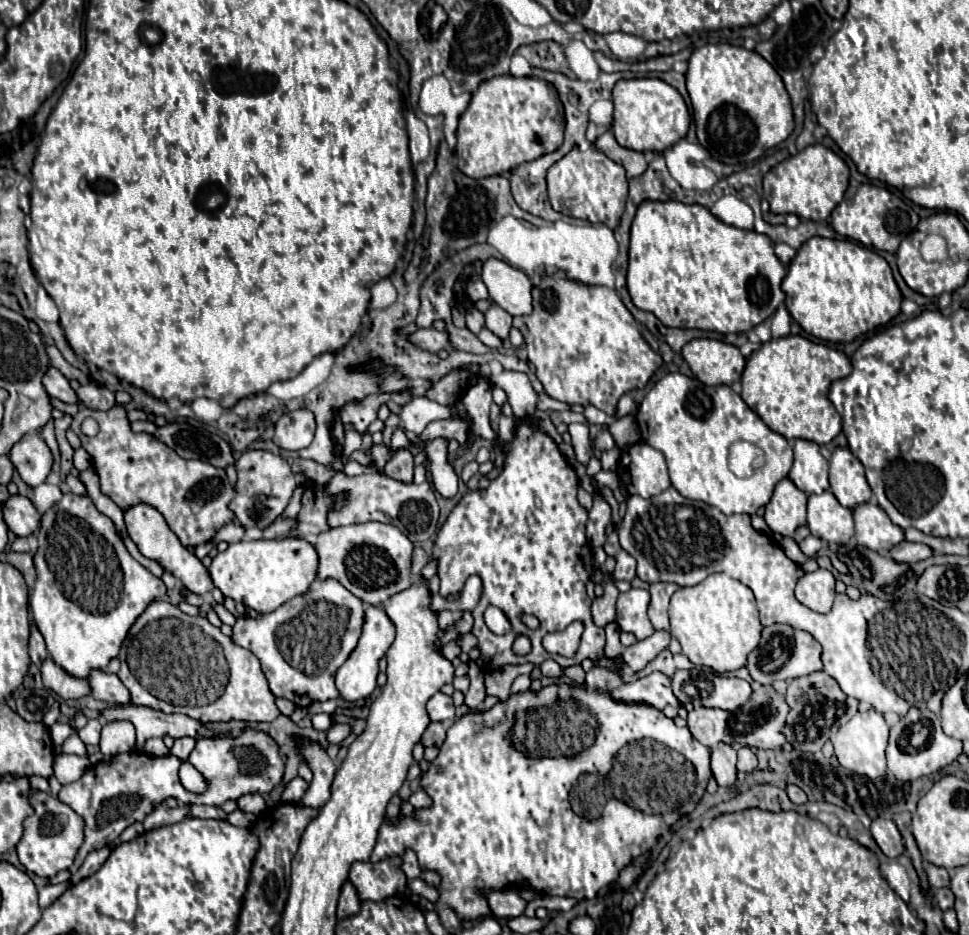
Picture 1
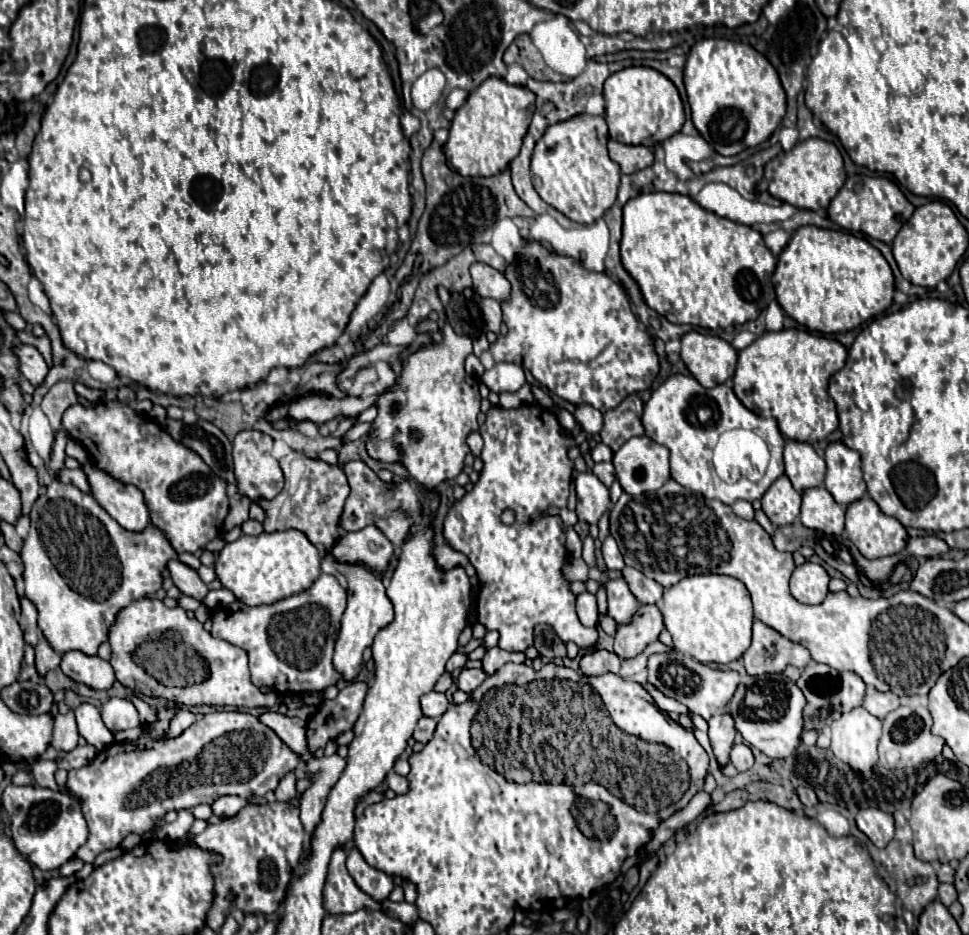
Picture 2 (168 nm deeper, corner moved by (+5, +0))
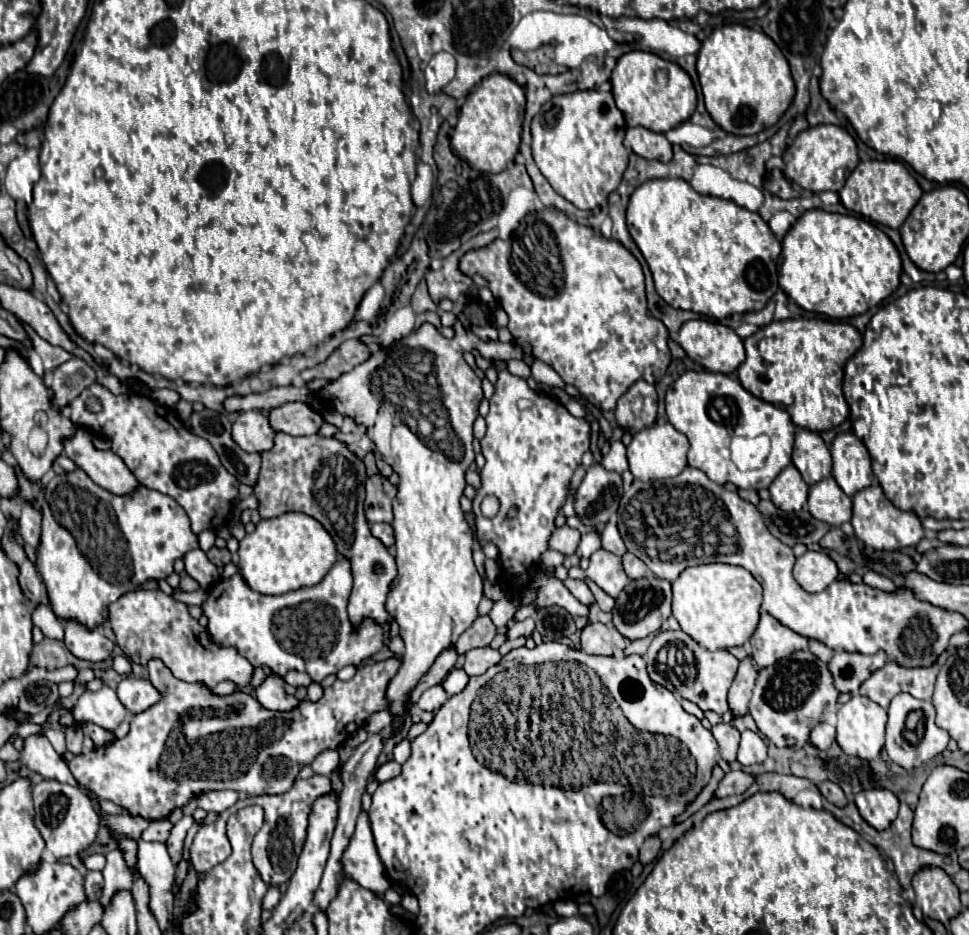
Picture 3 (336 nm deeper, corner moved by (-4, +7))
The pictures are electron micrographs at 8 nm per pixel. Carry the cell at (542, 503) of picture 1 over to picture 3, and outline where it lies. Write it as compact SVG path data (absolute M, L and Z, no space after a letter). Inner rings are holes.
M499 371L495 383L495 395L491 397L491 409L485 417L487 435L481 439L481 449L487 459L481 469L481 487L473 499L475 535L485 547L493 543L499 549L501 575L513 575L513 589L529 589L535 593L531 605L539 611L543 607L565 607L573 617L589 617L589 607L581 605L569 589L559 581L553 569L541 565L541 555L549 549L549 537L555 531L555 517L565 505L569 495L571 477L581 463L583 451L591 445L591 425L585 419L573 417L561 403L547 395L537 395L529 389L527 381ZM485 495L495 495L501 501L497 517L487 519L481 513L481 501ZM517 507L519 513L507 519L507 511Z

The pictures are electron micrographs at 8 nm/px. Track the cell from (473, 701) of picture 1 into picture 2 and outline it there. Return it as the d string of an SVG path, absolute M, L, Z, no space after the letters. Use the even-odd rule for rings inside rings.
M464 668L458 676L458 688L466 694L470 694L472 690L478 688L478 684L486 678L484 670L482 668Z

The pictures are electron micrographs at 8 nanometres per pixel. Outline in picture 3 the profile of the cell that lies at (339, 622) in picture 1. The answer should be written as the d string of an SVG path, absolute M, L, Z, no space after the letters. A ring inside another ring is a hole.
M339 557L331 571L323 577L321 583L313 587L303 587L283 595L261 595L247 587L243 577L237 573L231 579L221 579L209 587L209 597L203 603L203 611L209 617L207 631L211 639L219 645L235 645L237 651L253 667L269 667L273 673L285 677L289 671L307 673L313 681L323 681L327 675L337 673L347 665L361 667L369 657L373 657L383 647L383 637L387 631L381 631L375 623L367 621L361 631L353 631L347 617L347 601L351 595L351 569L345 557Z

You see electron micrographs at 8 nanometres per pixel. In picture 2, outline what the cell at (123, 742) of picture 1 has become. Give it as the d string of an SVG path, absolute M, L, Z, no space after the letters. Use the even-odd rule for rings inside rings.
M110 698L102 706L100 712L102 712L102 720L110 728L110 732L120 732L120 730L128 730L128 728L138 728L140 726L138 710L134 708L134 704L130 700Z

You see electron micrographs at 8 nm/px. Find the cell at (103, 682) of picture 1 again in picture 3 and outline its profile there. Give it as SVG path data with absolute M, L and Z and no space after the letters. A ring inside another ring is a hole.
M65 621L65 645L77 657L91 663L107 661L113 657L113 641L109 641L99 629L89 631L75 621Z

